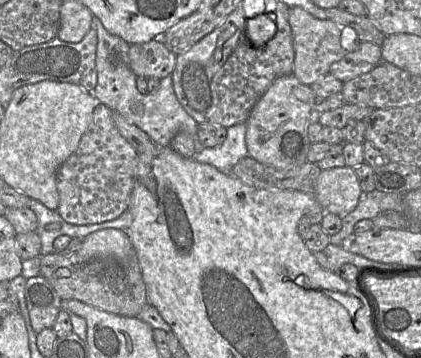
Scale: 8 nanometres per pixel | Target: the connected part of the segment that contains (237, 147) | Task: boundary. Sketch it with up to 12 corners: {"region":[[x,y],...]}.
{"region":[[247,124],[227,128],[225,141],[193,159],[226,175],[249,156]]}

